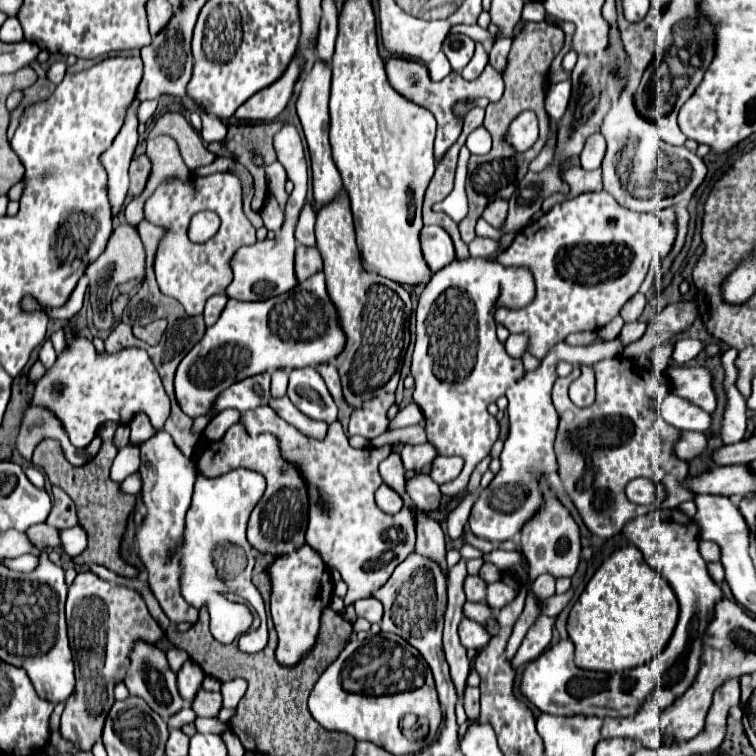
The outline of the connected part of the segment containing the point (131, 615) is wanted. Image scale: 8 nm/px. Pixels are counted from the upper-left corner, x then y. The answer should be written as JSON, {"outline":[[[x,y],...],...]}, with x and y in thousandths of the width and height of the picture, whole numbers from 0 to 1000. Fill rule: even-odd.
{"outline":[[[120,755],[102,758],[97,774],[91,776],[91,790],[89,790],[89,835],[91,835],[91,845],[94,845],[94,856],[97,856],[97,869],[99,869],[99,898],[102,898],[102,903],[99,903],[99,914],[94,917],[94,922],[86,927],[86,940],[81,946],[81,970],[83,967],[86,970],[104,967],[104,988],[107,991],[118,991],[134,975],[136,951],[142,948],[142,940],[147,938],[147,930],[152,927],[149,906],[155,901],[163,901],[163,893],[168,890],[171,864],[173,864],[179,845],[208,851],[216,840],[208,821],[197,813],[192,795],[179,782],[152,776],[144,787],[144,774],[136,779],[131,779],[131,774],[128,774],[128,779],[126,779],[126,769],[136,769],[136,766],[131,766]]]}

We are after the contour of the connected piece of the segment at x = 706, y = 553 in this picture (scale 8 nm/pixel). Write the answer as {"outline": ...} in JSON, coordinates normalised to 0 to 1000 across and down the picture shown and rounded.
{"outline":[[[927,716],[927,718],[925,718],[925,731],[927,731],[927,737],[930,737],[935,745],[954,739],[954,726],[951,726],[951,721],[946,721],[946,718],[940,718],[940,716]]]}

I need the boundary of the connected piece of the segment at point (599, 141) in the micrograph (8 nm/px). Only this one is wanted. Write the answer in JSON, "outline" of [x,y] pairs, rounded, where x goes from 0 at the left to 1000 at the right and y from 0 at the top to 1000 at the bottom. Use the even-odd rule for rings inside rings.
{"outline":[[[787,176],[774,187],[774,194],[769,200],[769,221],[771,224],[792,224],[792,216],[798,213],[798,197],[800,197],[800,184],[798,179]],[[779,210],[779,213],[776,213]]]}

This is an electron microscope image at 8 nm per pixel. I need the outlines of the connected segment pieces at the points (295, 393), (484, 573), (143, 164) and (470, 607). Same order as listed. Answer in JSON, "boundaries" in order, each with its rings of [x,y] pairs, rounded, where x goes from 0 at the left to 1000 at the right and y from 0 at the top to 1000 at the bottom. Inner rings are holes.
{"boundaries":[[[[414,485],[388,488],[382,496],[380,525],[385,533],[411,554],[443,560],[446,557],[446,536],[433,517],[425,496]]],[[[639,745],[636,755],[634,755],[634,763],[644,771],[655,771],[655,769],[660,769],[660,753],[652,745]]],[[[192,202],[176,208],[171,221],[172,247],[168,259],[177,263],[189,253],[194,231],[197,231],[197,224],[200,221],[197,221],[197,210],[194,210]]],[[[615,798],[612,800],[612,813],[616,817],[627,820],[638,827],[644,828],[644,835],[657,835],[657,824],[652,816],[652,808],[642,798]]]]}

